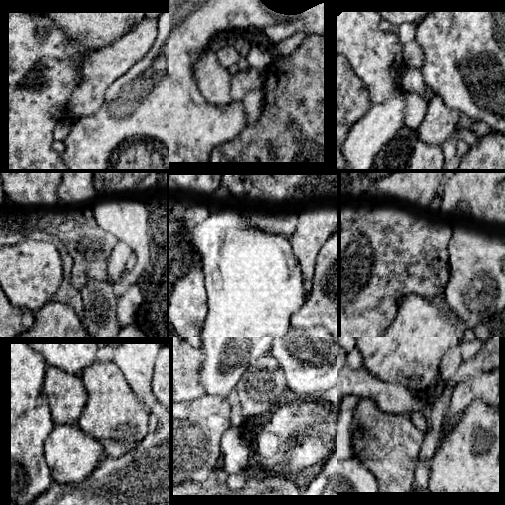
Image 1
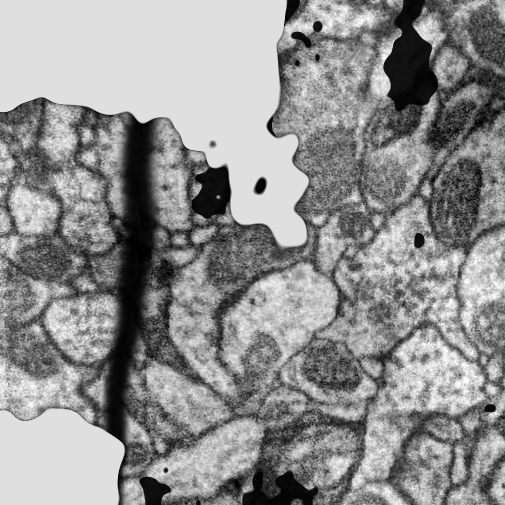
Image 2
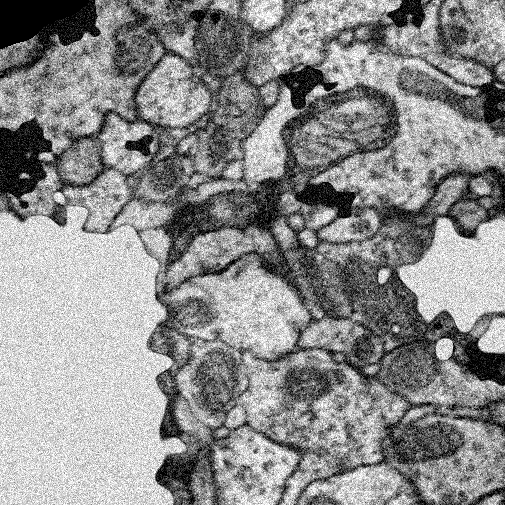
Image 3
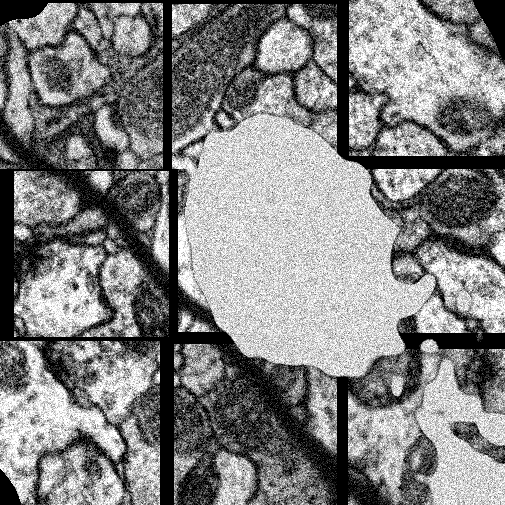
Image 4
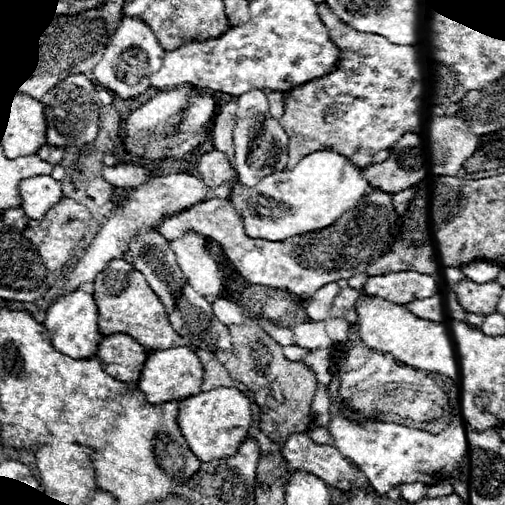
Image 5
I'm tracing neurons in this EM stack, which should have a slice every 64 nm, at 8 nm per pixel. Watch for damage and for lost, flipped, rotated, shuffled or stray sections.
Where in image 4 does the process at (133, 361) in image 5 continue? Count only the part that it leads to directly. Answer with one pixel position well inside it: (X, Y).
(314, 90)

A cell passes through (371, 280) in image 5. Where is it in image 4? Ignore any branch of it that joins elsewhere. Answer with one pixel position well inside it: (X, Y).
(285, 380)

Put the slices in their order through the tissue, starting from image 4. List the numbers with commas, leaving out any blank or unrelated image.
4, 1, 3, 2, 5

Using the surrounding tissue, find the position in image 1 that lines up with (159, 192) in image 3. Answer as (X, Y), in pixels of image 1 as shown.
(113, 332)

